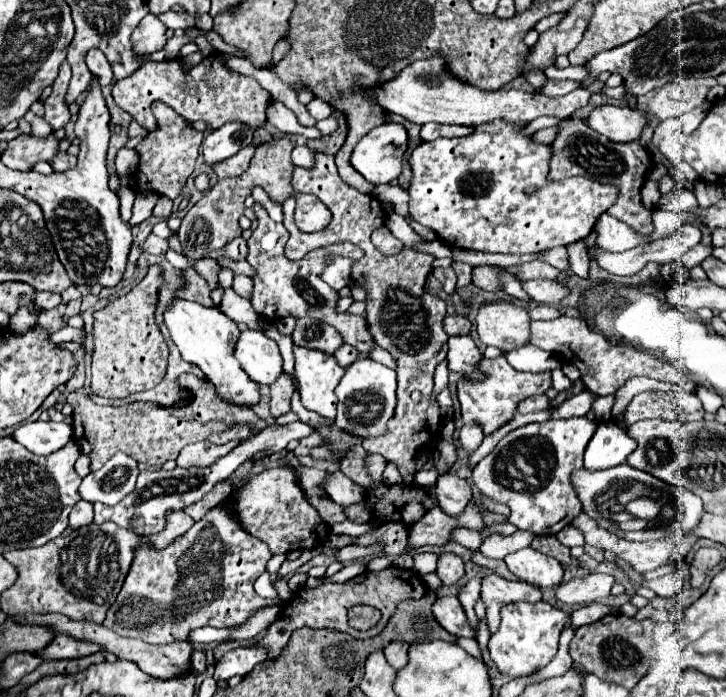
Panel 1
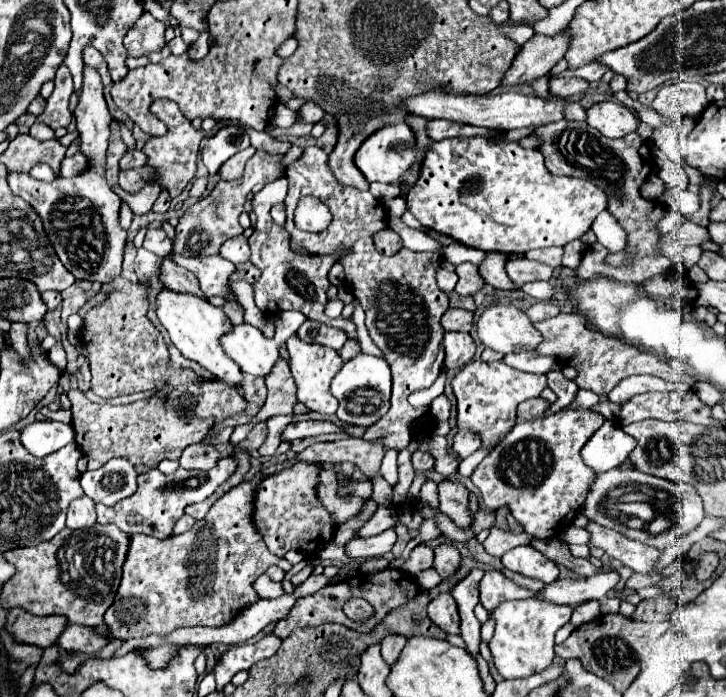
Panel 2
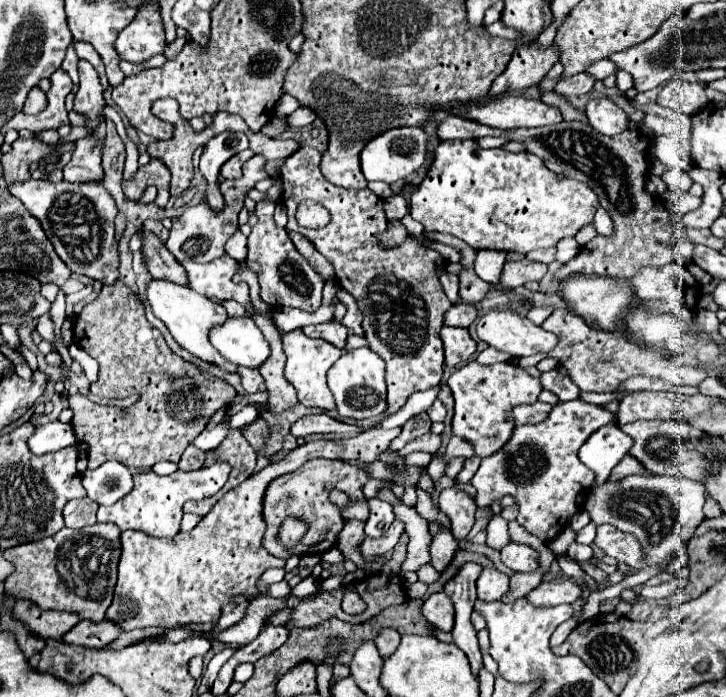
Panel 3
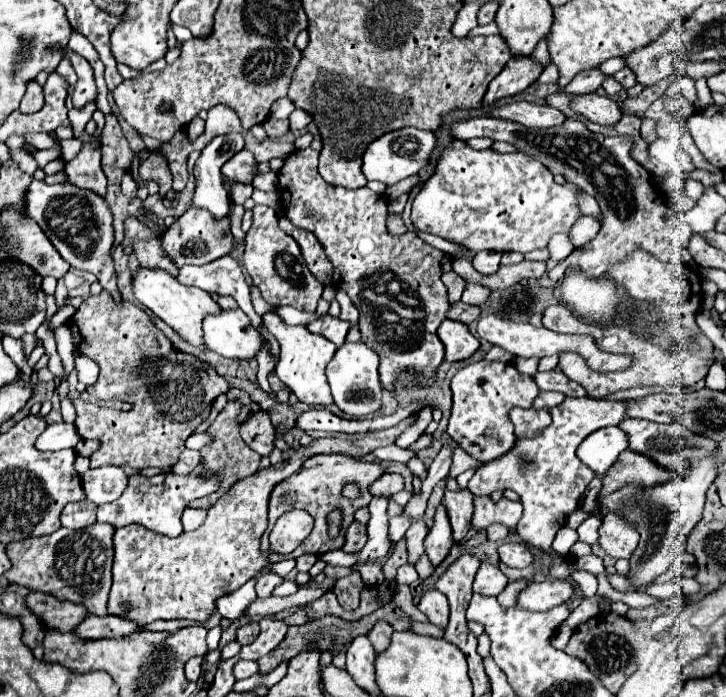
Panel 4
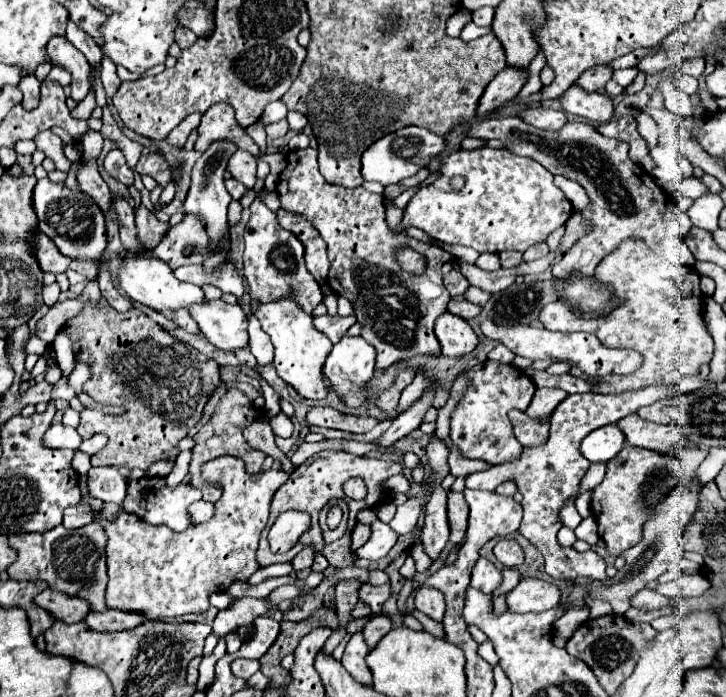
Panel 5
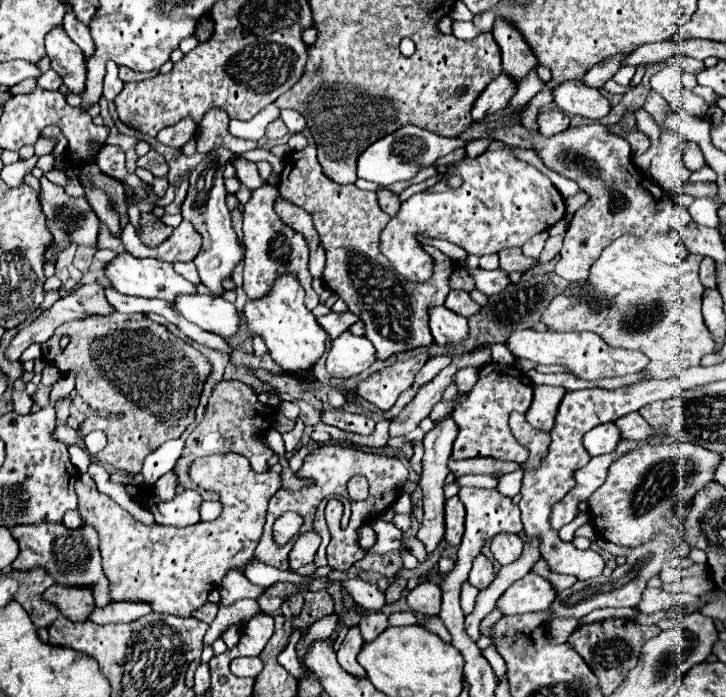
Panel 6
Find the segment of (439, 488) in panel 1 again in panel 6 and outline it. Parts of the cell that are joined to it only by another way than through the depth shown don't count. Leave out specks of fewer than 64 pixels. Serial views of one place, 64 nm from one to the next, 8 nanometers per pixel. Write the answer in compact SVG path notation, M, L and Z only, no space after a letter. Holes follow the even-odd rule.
M454 496L444 504L444 540L450 546L458 546L464 534L464 506L460 498Z

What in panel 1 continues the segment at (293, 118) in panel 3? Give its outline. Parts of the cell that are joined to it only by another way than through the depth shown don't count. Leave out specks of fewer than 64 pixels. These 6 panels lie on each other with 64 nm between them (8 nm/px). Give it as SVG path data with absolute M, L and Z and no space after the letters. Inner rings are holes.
M314 98L306 108L314 120L322 120L322 118L328 118L332 114L332 108L324 100L318 100L318 98Z

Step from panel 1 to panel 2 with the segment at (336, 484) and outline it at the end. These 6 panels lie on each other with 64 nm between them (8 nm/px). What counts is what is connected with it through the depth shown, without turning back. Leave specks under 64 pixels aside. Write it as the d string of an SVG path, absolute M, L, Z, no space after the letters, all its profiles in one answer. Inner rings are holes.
M358 480L356 484L352 484L348 490L346 488L338 488L338 492L342 494L342 496L346 496L346 494L354 494L354 496L360 496L360 498L364 498L364 500L368 500L370 496L372 496L372 482L370 480Z

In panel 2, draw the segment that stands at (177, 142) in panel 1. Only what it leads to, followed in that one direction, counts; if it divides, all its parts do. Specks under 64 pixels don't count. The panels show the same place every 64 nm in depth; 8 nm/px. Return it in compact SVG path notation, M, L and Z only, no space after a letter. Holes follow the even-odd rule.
M166 98L154 100L150 110L152 110L154 116L158 116L168 126L168 134L160 136L160 138L152 138L150 142L146 142L142 152L148 156L148 166L152 166L160 174L162 186L170 192L172 198L176 198L176 196L180 196L180 192L188 186L195 176L198 146L200 146L200 140L206 136L206 132L204 130L194 130L188 119L180 112L178 106L172 100L166 100Z

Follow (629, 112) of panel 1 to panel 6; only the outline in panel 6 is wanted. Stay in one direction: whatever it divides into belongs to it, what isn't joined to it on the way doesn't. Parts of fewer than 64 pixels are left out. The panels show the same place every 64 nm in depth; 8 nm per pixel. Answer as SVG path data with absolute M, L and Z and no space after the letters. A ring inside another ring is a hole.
M566 80L558 84L552 88L552 96L554 104L566 114L598 120L610 112L608 98L598 88L590 88L580 80Z

